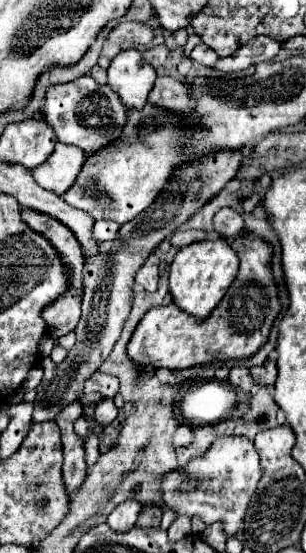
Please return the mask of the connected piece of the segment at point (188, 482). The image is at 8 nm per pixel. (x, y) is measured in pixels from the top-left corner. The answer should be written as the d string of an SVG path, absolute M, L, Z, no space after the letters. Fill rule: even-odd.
M219 437L201 457L191 459L185 469L181 471L171 471L167 475L163 475L161 479L161 501L157 501L155 505L159 505L161 509L171 509L175 511L177 517L187 515L189 519L201 519L205 525L213 525L213 523L223 523L223 533L225 537L233 537L245 521L247 515L247 507L251 503L251 495L255 495L257 483L261 479L261 461L259 455L255 451L253 441L249 441L247 437Z

